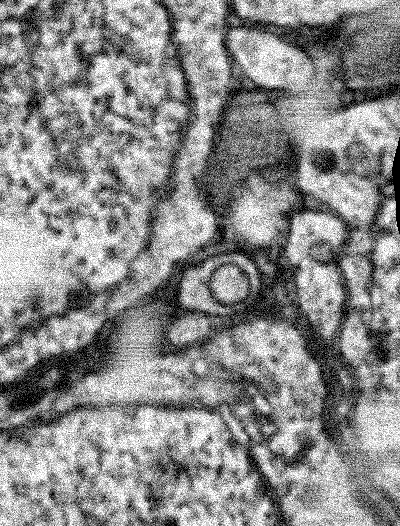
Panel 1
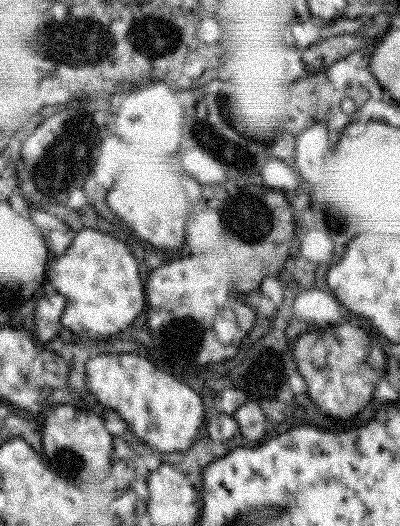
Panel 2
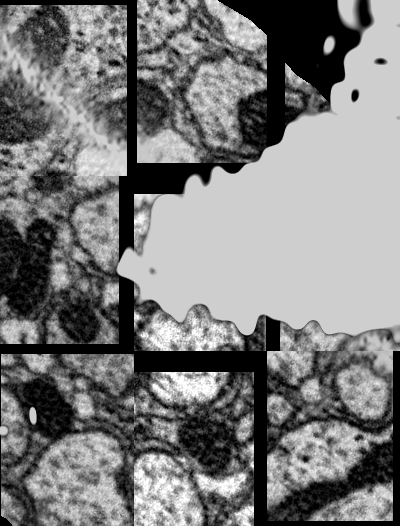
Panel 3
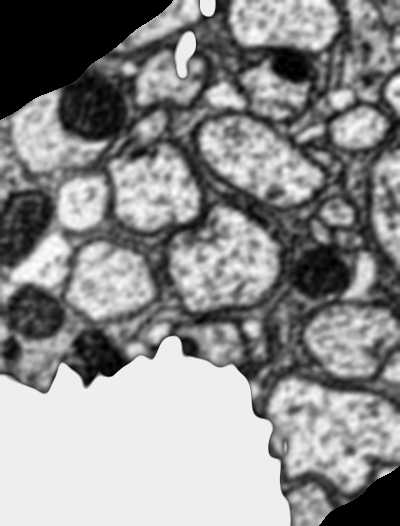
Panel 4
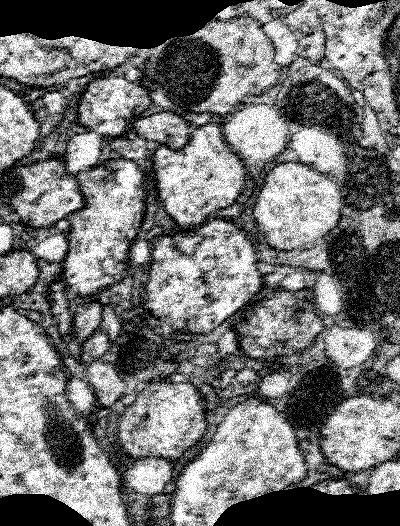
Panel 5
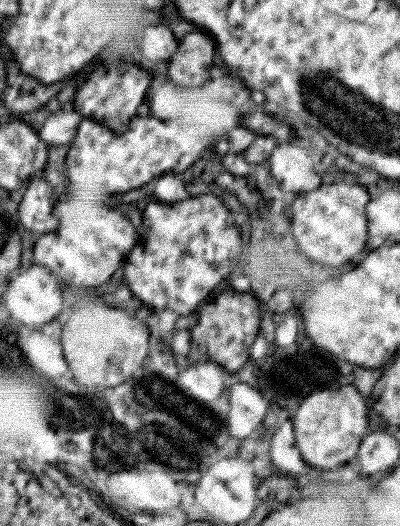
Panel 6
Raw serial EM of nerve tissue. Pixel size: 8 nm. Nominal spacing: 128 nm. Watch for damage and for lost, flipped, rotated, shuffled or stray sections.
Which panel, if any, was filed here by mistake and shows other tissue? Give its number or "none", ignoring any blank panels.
1

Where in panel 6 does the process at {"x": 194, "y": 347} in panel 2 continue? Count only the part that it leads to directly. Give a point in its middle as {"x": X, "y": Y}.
{"x": 193, "y": 245}

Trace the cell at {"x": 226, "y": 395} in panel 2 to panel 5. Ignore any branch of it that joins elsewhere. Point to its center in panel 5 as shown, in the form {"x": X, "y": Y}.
{"x": 110, "y": 324}

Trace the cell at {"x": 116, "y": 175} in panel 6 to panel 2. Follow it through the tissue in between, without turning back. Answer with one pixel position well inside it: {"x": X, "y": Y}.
{"x": 161, "y": 412}

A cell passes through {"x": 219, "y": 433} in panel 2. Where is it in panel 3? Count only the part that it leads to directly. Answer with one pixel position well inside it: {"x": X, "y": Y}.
{"x": 279, "y": 409}

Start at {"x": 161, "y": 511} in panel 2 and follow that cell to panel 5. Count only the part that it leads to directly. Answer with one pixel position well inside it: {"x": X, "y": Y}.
{"x": 11, "y": 273}

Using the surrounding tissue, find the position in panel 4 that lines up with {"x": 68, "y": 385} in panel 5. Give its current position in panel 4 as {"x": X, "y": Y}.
{"x": 390, "y": 249}

